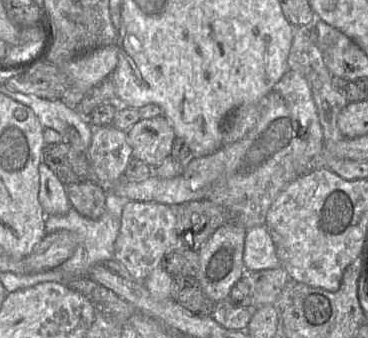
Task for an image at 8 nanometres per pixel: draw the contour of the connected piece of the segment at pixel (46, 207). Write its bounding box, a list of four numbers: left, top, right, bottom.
[39,161,72,215]

